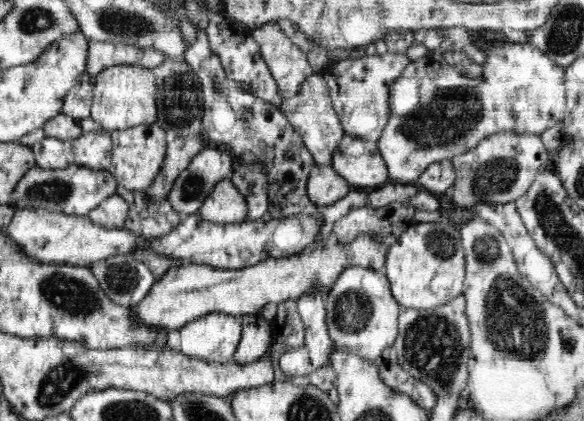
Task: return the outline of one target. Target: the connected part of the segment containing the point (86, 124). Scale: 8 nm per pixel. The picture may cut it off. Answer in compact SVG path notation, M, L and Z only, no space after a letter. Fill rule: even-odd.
M62 113L51 117L43 127L45 136L54 137L60 140L74 140L81 137L86 132L102 132L105 131L91 118L74 119L73 117Z

